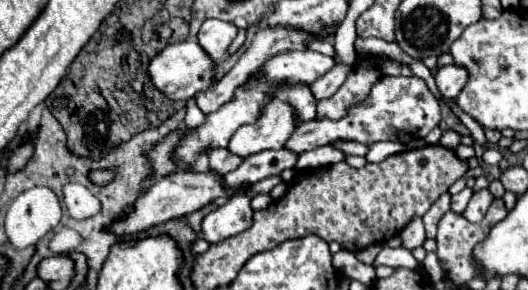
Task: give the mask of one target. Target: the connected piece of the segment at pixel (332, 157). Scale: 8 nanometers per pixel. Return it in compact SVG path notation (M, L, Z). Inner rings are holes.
M325 145L325 147L317 147L317 149L301 153L299 163L295 167L299 167L303 171L303 169L317 169L317 167L333 165L339 161L345 161L345 153L333 145Z

